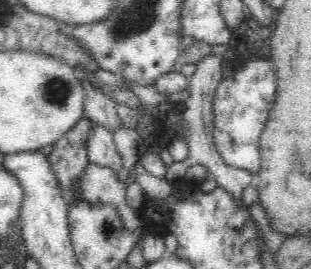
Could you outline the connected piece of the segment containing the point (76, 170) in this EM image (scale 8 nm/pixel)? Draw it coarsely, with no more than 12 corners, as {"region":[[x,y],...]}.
{"region":[[83,117],[47,155],[65,198],[92,163]]}

